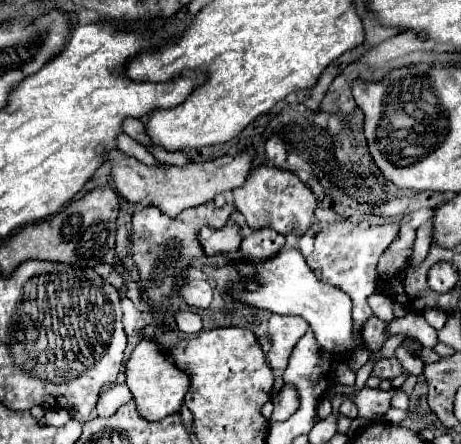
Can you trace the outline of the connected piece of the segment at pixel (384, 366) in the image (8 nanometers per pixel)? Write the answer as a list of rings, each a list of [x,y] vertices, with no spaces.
[[[397,358],[381,360],[379,364],[375,364],[373,374],[375,374],[375,376],[383,376],[383,378],[387,378],[387,380],[393,380],[395,376],[401,374],[401,364],[397,362]]]

